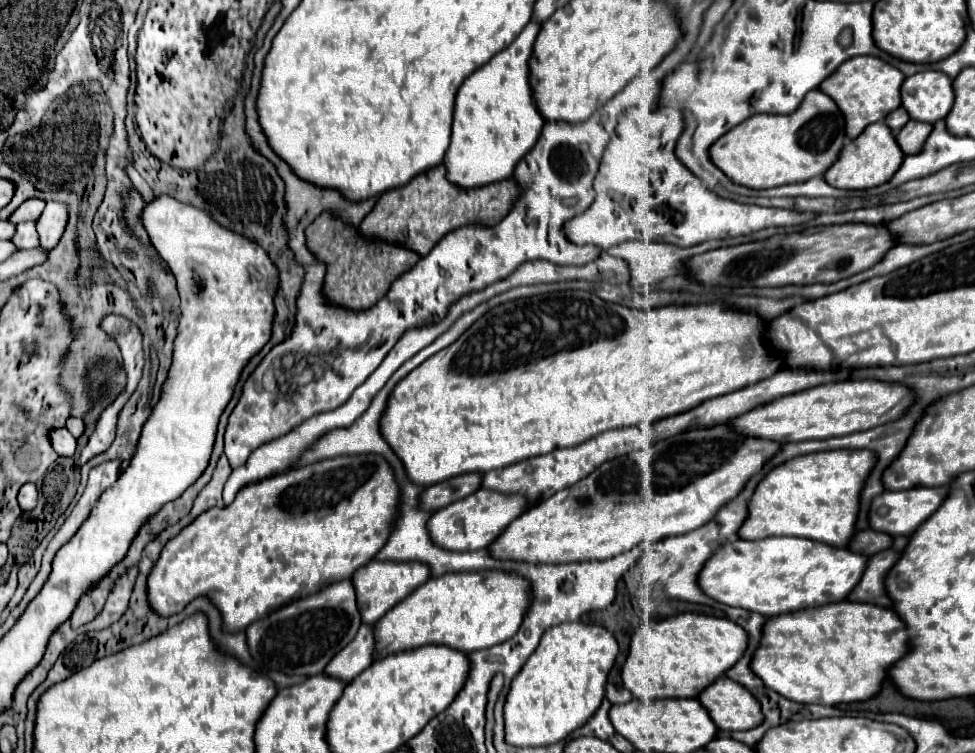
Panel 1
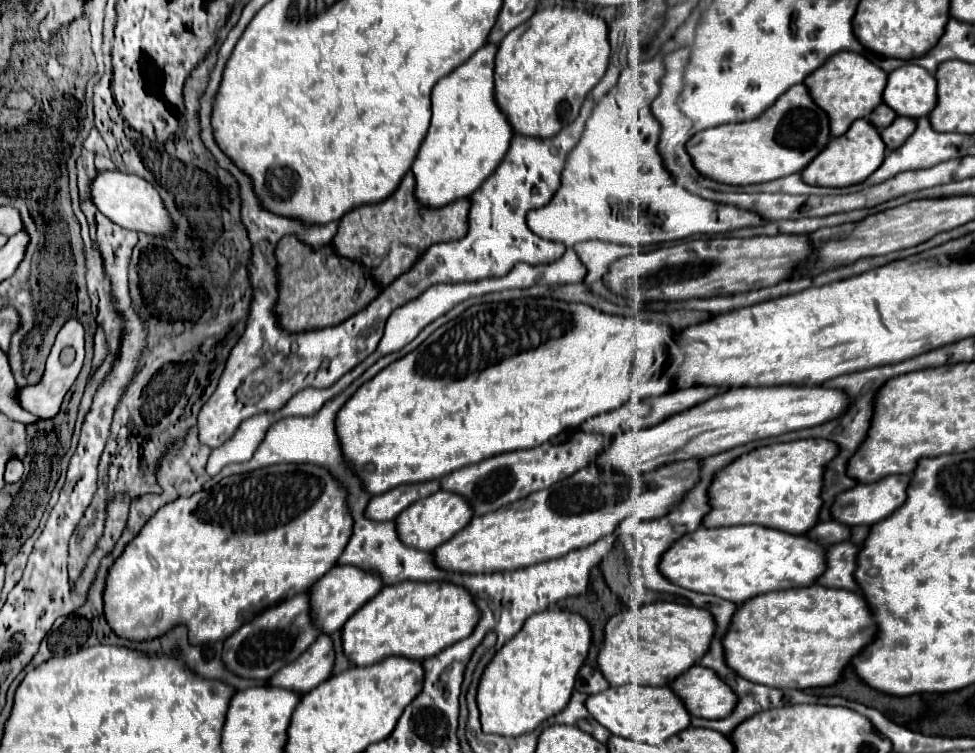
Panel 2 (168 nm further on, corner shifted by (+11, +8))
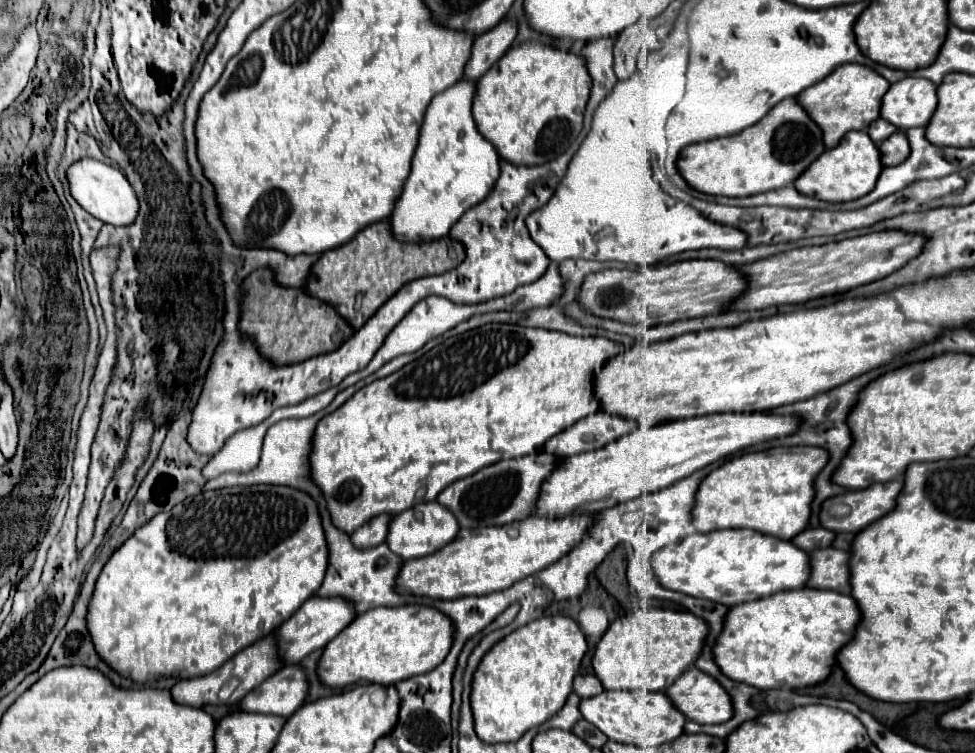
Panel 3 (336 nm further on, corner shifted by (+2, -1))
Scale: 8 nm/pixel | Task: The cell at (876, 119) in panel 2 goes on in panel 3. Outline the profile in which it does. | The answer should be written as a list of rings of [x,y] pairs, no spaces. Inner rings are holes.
[[[876,119],[876,121],[870,123],[868,129],[866,129],[866,133],[870,135],[870,139],[872,139],[876,145],[880,145],[884,139],[888,139],[894,131],[896,131],[896,127],[890,125],[890,123],[886,123],[884,119]]]

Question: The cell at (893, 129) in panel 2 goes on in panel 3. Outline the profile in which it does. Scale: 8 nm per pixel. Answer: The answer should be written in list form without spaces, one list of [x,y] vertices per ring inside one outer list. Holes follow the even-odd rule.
[[[896,131],[894,135],[890,135],[890,139],[886,139],[878,149],[882,155],[882,165],[886,167],[898,165],[910,155],[910,143],[902,131]]]

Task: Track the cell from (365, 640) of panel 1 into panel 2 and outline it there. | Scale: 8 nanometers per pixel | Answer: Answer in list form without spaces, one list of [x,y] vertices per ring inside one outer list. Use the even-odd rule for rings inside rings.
[[[319,636],[319,640],[297,658],[289,666],[281,668],[271,680],[271,686],[295,690],[295,692],[309,692],[321,682],[325,682],[335,666],[335,650],[331,636]]]

